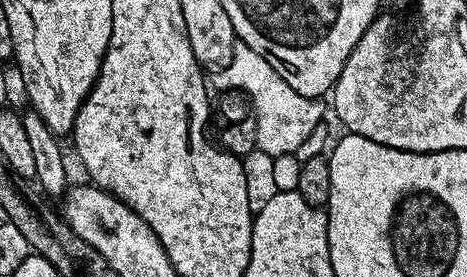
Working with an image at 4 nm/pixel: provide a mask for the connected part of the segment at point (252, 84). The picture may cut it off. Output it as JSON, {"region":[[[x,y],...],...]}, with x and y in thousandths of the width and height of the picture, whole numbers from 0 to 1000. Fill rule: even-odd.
{"region":[[[503,148],[497,173],[497,231],[488,231],[478,253],[465,256],[463,278],[480,307],[495,310],[501,325],[520,325],[529,339],[525,350],[540,386],[540,408],[548,419],[548,448],[552,451],[548,462],[550,538],[563,542],[565,552],[587,574],[610,556],[627,556],[634,560],[640,585],[668,578],[668,563],[679,556],[700,552],[709,498],[704,462],[690,444],[687,379],[692,372],[679,354],[642,347],[642,332],[634,332],[634,318],[623,318],[600,274],[600,260],[591,260],[591,245],[582,245],[582,231],[574,231],[574,217],[565,217],[565,202],[548,202],[548,188],[540,188],[540,173],[531,173],[531,159]]]}

